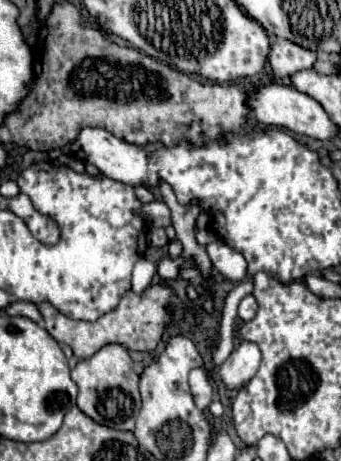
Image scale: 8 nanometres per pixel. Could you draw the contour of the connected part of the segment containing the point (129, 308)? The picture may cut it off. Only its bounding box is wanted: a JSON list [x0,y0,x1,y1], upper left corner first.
[38,284,178,358]

